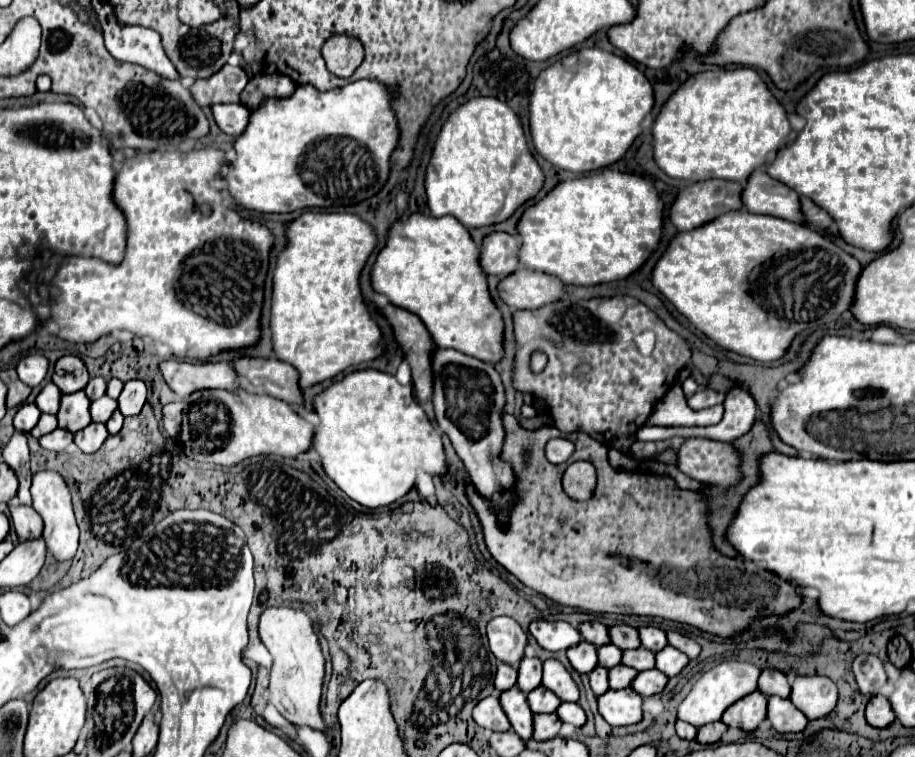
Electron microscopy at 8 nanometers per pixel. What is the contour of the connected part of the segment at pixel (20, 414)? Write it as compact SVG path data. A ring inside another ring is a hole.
M23 404L23 406L17 410L15 418L13 418L13 426L15 426L15 430L19 430L19 432L29 432L29 430L37 424L39 416L41 416L41 412L39 412L39 408L37 408L35 404Z

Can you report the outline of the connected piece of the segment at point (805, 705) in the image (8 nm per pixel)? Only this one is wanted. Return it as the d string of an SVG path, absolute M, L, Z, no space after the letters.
M797 674L791 682L791 702L809 718L827 716L837 704L837 686L821 674Z

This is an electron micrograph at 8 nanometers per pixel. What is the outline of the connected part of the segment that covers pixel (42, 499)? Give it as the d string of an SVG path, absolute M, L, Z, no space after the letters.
M39 472L39 474L33 476L31 494L33 494L33 508L41 514L43 522L45 522L43 540L45 540L47 552L55 558L57 564L71 560L75 556L75 550L77 550L79 528L77 528L77 522L75 522L75 516L73 516L71 494L67 490L65 480L57 472Z

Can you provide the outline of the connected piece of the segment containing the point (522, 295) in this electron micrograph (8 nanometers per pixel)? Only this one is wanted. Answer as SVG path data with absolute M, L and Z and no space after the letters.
M517 268L497 284L499 298L513 310L535 310L563 296L563 282L529 268Z

